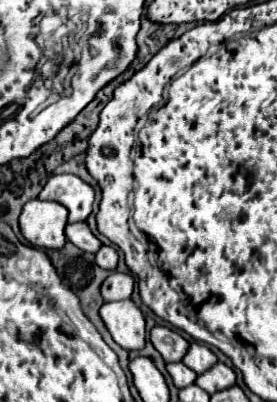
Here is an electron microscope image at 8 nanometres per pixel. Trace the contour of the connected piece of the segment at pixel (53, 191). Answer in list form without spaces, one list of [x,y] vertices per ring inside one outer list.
[[[58,174],[46,182],[38,198],[62,204],[70,212],[70,222],[78,222],[86,220],[88,214],[92,212],[94,190],[74,174]]]

